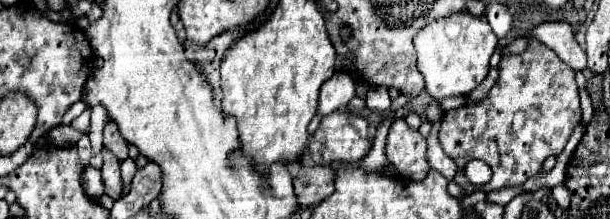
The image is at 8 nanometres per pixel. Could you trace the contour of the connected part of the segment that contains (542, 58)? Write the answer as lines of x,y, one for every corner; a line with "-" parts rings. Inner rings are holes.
533,40
519,56
503,56
499,68
501,74
481,104
449,110
441,118
439,142
459,168
453,180
467,194
523,186
527,178
541,170
547,156
561,154
575,124
581,120
575,70
541,42
-
471,158
489,164
493,170
491,182
475,186
465,178
463,168

